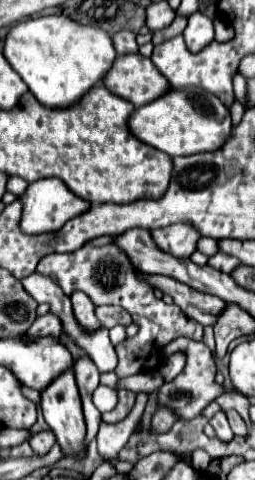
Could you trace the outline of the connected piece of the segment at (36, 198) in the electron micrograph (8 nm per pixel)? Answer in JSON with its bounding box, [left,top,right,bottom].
[17,177,89,235]

